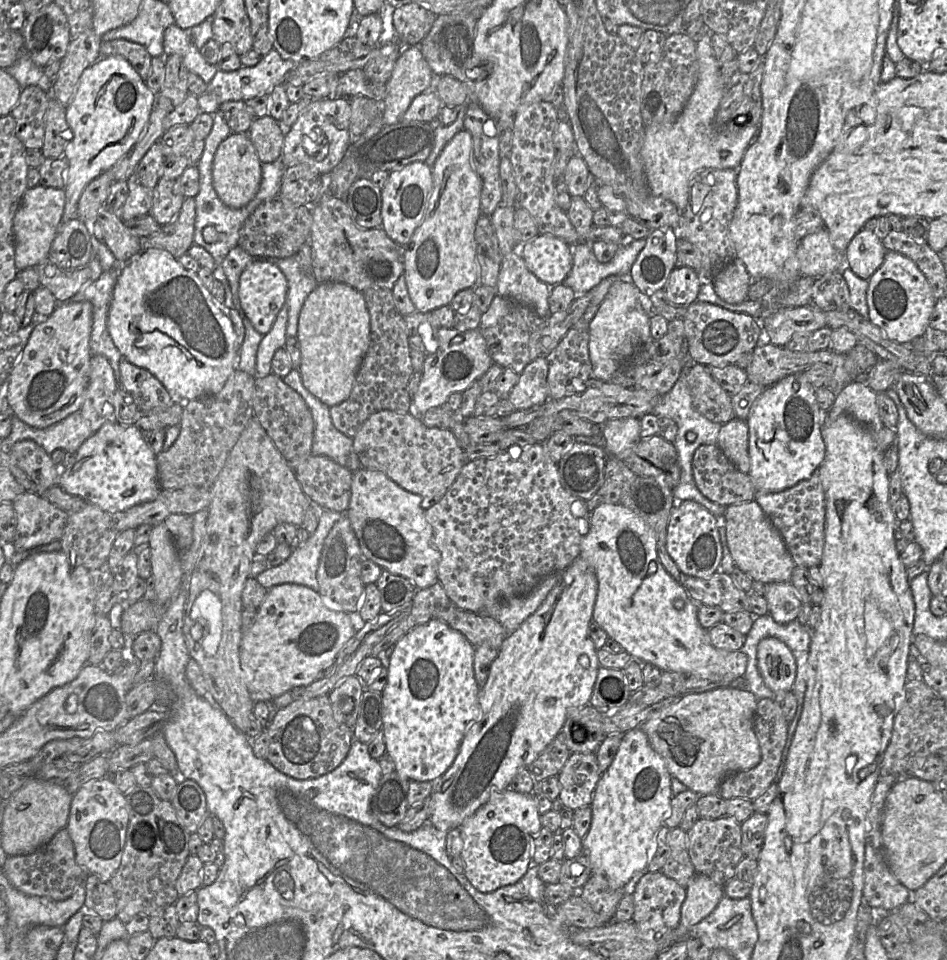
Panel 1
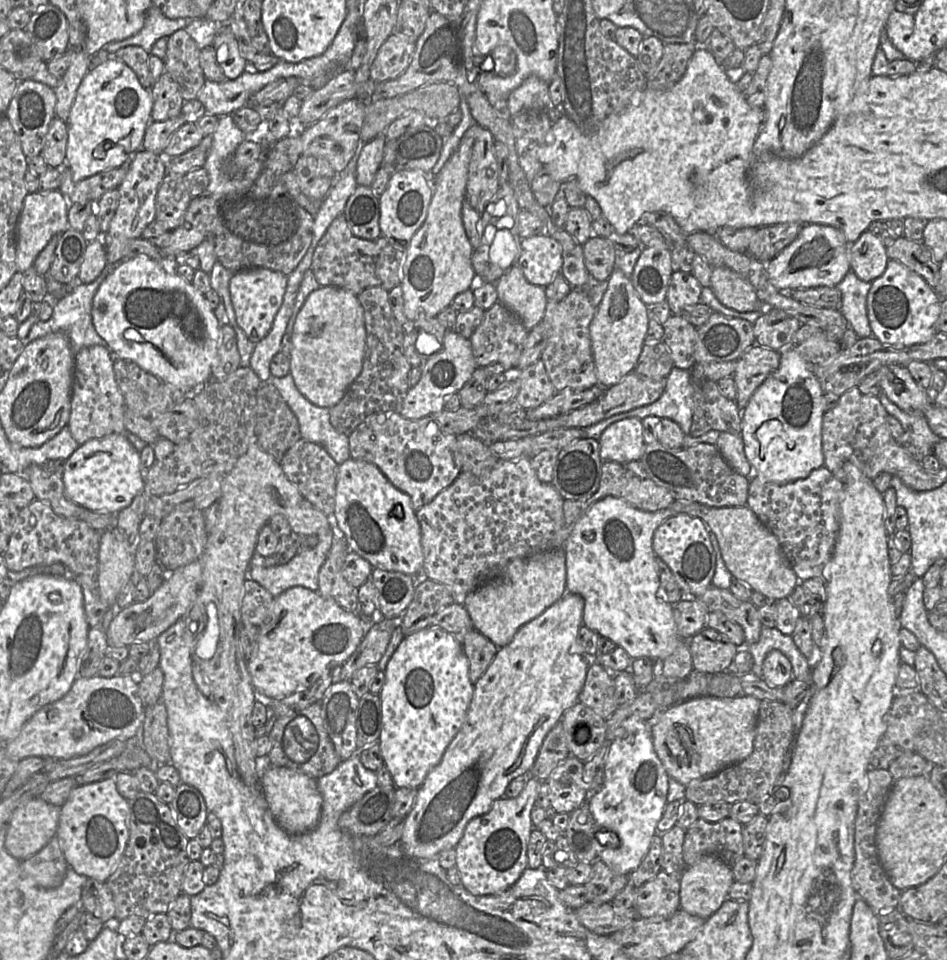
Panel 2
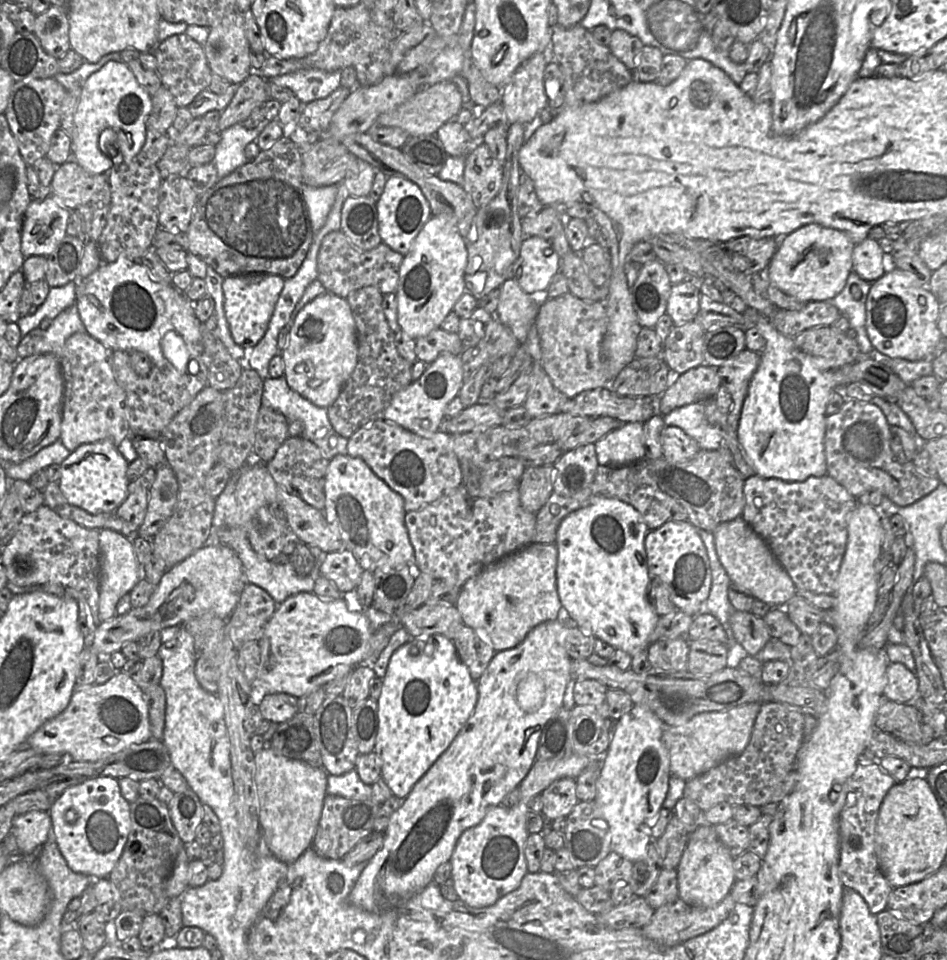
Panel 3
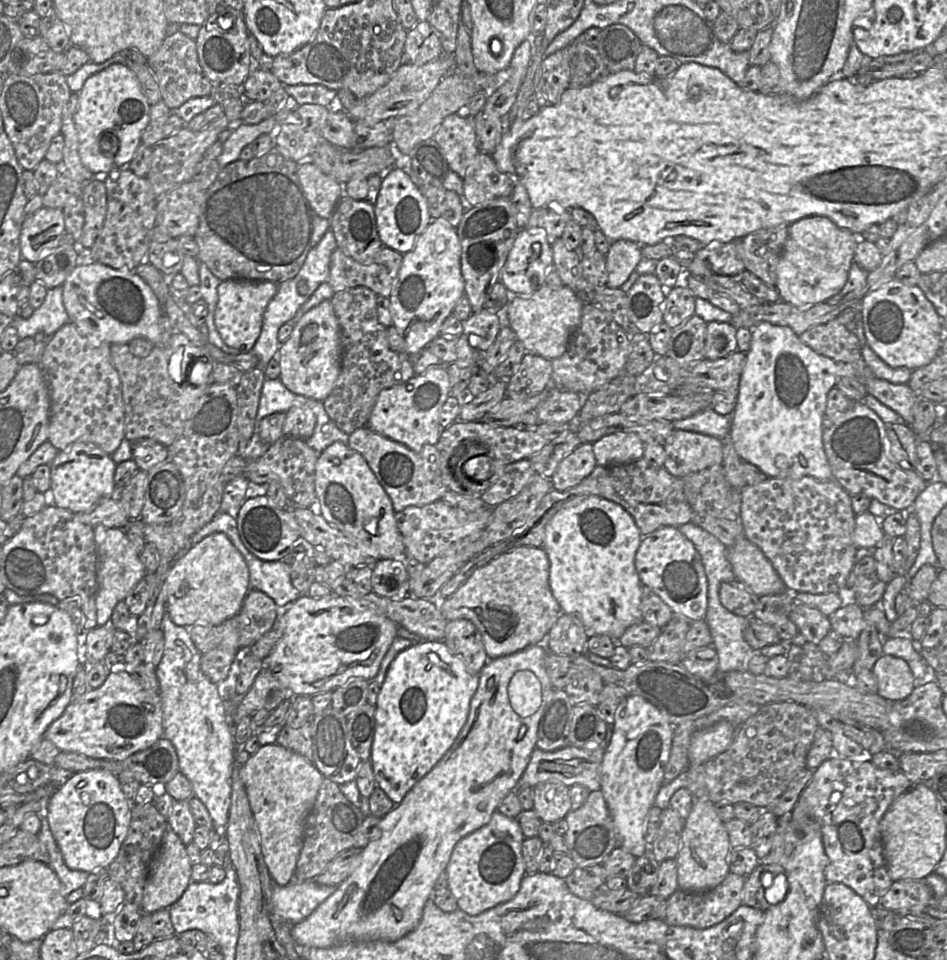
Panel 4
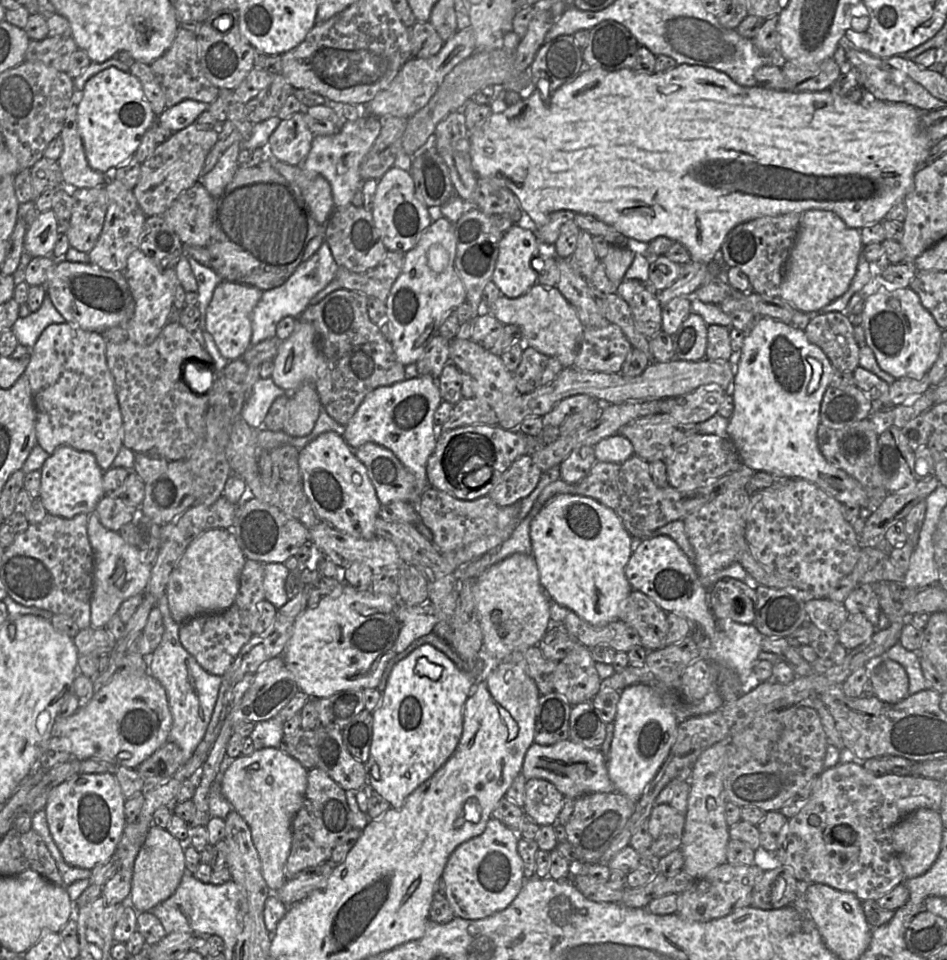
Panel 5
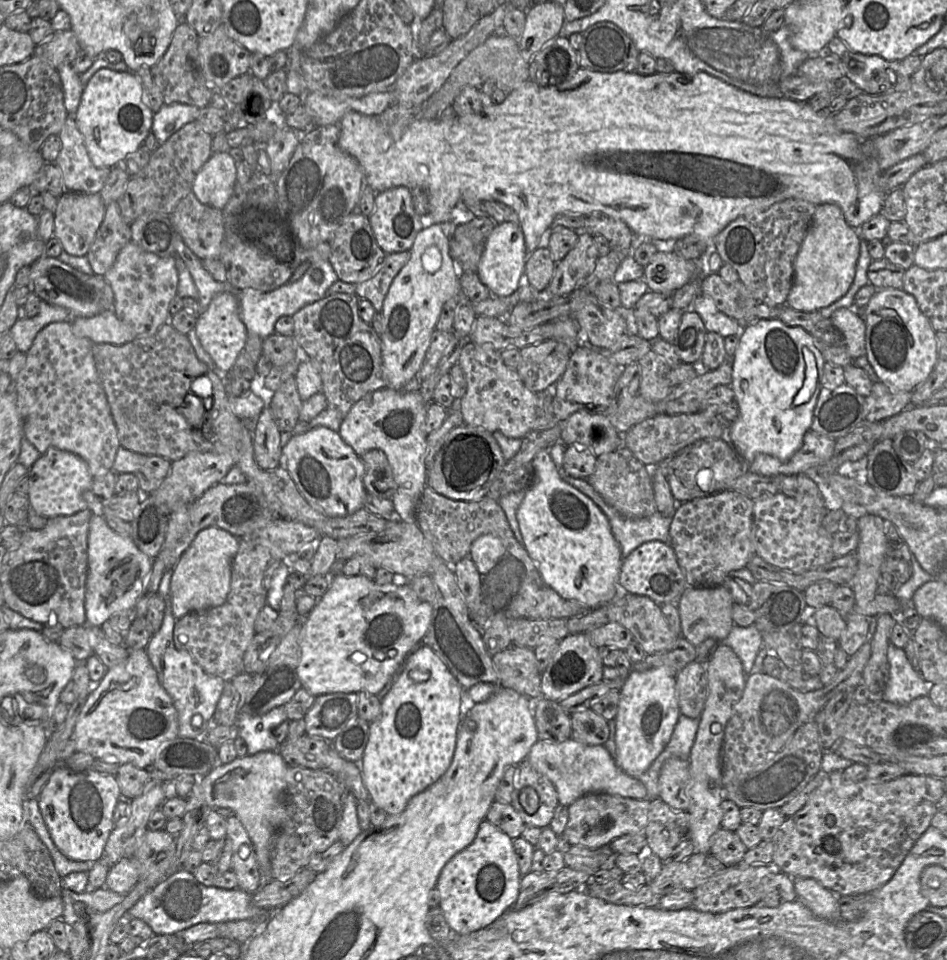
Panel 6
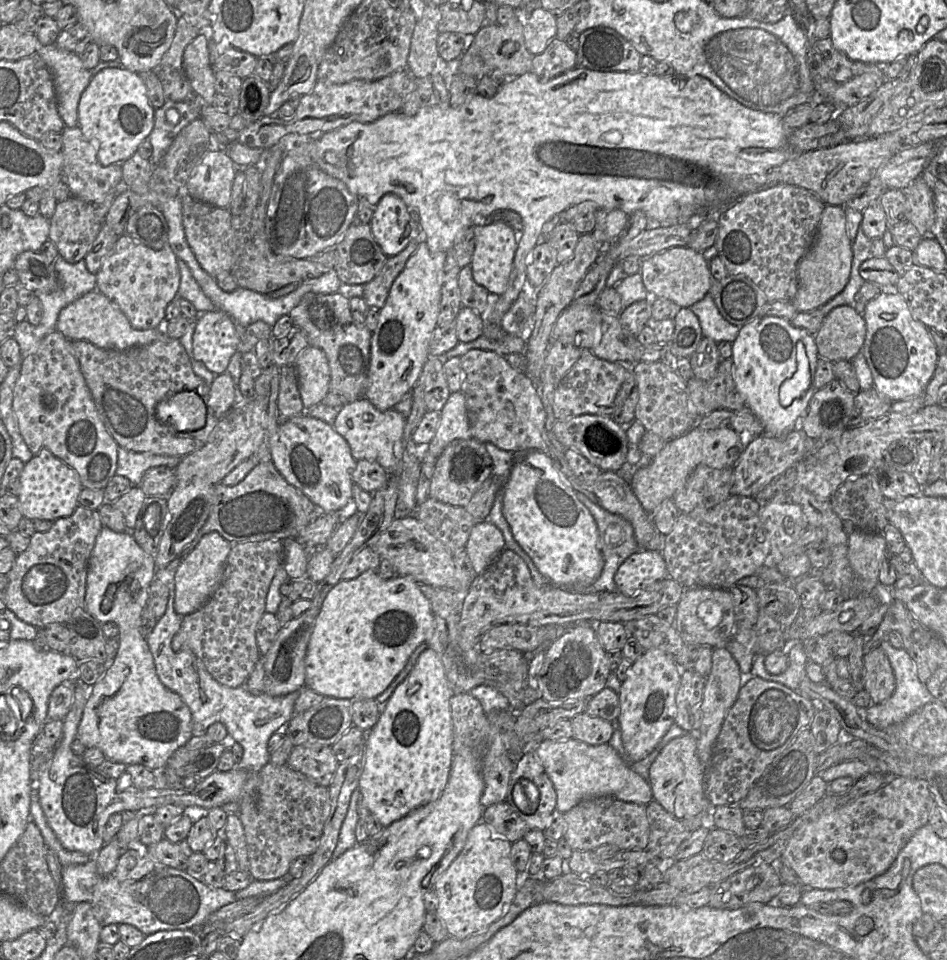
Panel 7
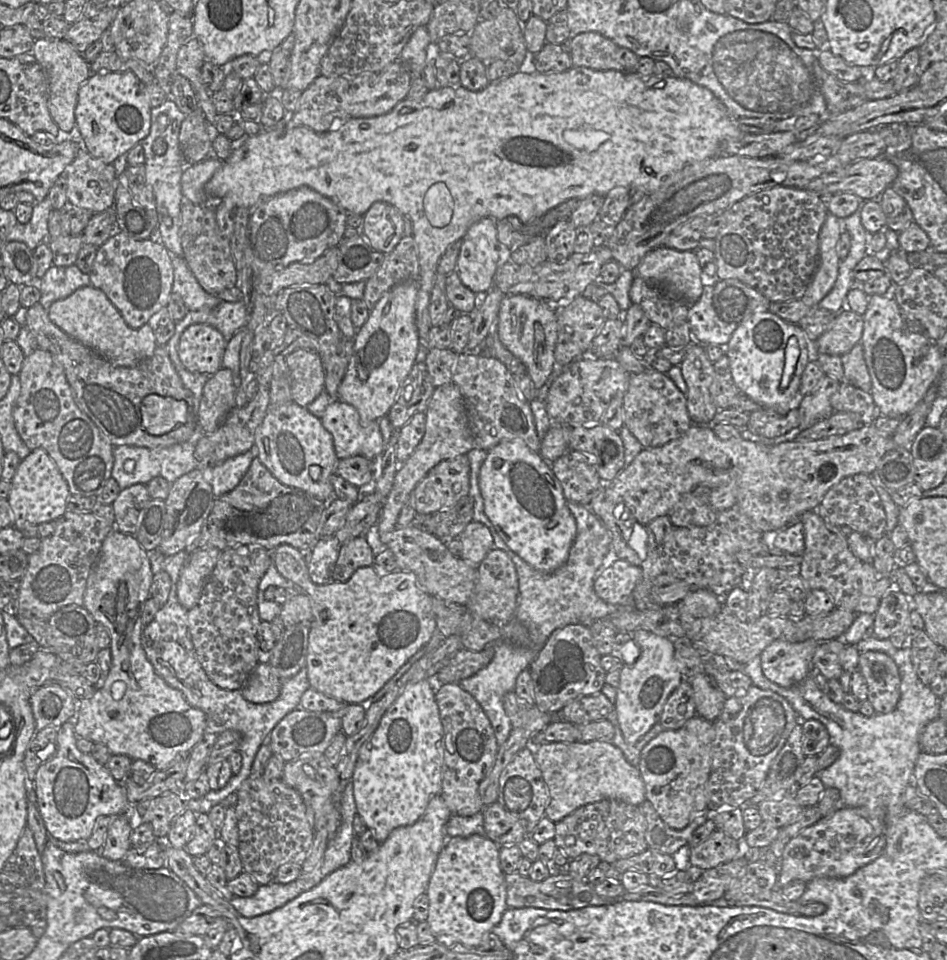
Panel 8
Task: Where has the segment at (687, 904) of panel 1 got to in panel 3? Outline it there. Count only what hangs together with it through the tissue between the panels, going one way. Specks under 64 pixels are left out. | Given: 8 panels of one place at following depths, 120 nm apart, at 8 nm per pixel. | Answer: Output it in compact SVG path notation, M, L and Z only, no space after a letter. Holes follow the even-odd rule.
M712 824L697 825L688 835L688 841L677 866L679 898L698 908L710 908L720 903L731 891L736 877L734 858L718 839Z

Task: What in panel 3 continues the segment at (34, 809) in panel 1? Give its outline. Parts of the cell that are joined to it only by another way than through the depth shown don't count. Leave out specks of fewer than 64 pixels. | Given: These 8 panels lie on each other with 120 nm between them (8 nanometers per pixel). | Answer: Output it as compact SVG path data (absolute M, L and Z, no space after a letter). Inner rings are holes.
M31 810L16 815L12 821L11 834L16 839L18 850L23 856L33 856L47 841L52 829L48 811Z

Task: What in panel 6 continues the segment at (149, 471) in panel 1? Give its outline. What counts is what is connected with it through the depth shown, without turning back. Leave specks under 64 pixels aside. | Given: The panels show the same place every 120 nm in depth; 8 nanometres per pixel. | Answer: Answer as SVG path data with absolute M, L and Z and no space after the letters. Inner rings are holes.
M50 447L28 471L29 491L27 498L30 508L46 518L71 516L77 512L91 508L98 511L95 496L91 492L93 476L87 462L80 456Z

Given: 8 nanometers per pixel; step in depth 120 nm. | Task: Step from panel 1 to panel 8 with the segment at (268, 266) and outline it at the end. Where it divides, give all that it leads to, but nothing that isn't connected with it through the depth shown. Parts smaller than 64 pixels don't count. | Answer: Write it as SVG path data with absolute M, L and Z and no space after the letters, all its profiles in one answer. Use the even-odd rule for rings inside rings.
M192 324L180 337L178 355L187 370L213 375L223 367L227 343L223 334L212 325Z

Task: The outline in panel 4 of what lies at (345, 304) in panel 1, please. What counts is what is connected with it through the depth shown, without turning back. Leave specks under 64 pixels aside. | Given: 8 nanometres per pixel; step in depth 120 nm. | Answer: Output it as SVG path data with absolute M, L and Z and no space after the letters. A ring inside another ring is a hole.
M330 300L312 308L294 325L290 337L279 347L279 379L291 392L323 402L340 374L341 336Z

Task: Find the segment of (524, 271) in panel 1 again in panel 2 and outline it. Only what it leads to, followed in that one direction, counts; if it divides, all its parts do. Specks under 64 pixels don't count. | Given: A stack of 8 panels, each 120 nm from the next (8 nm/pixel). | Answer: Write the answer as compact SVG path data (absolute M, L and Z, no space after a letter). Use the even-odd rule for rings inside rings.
M516 264L495 285L498 302L513 311L528 331L542 321L548 302L545 288L529 283Z

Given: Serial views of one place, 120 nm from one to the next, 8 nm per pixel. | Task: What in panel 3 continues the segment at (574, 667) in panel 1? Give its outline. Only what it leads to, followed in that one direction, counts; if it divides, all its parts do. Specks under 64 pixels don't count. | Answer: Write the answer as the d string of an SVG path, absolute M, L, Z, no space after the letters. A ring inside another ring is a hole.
M558 619L543 622L535 626L516 647L495 653L482 676L477 680L478 700L470 718L459 731L449 748L415 784L410 794L406 797L404 804L392 815L385 831L382 848L366 863L349 894L348 899L351 904L369 912L380 912L421 891L433 881L437 868L442 863L448 862L451 859L461 834L465 830L478 825L484 819L488 807L500 805L506 794L520 785L536 761L536 753L542 729L548 720L563 707L564 694L568 683L571 681L572 659L567 654L565 648L558 642L558 636L567 625L574 624L567 623L567 621L559 621Z

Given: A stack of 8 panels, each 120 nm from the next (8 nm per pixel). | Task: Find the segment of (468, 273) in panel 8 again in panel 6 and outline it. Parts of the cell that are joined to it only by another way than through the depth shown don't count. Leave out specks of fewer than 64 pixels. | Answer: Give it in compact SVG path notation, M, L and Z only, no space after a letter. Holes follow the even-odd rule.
M512 222L496 224L484 243L484 250L477 268L480 281L497 297L508 297L519 287L525 272L527 251L520 225Z

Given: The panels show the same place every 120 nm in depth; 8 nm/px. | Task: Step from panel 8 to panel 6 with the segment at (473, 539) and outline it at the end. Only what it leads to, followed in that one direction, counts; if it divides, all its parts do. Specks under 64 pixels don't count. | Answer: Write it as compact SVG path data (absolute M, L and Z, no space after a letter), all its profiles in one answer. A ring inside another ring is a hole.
M491 534L479 536L471 545L469 557L484 577L507 555L502 541Z

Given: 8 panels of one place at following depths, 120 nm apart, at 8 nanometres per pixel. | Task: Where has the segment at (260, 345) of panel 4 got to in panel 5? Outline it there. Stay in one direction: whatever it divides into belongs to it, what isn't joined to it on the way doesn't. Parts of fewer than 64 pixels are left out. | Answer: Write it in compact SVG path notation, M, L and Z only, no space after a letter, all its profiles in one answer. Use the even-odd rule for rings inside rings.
M323 241L319 249L308 260L300 262L294 273L276 288L263 291L262 297L252 312L251 346L276 337L276 328L285 317L297 319L310 305L311 299L335 279L338 265L331 253L329 244Z

